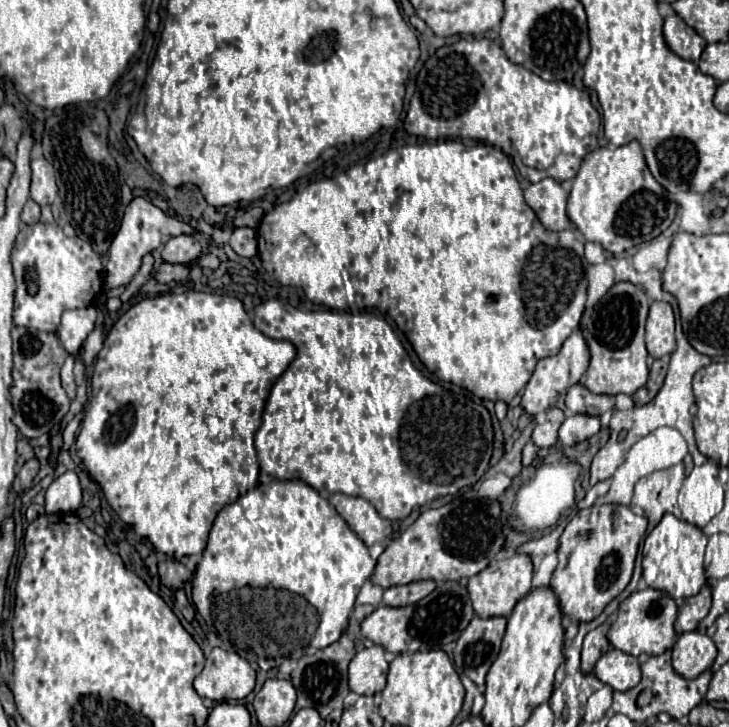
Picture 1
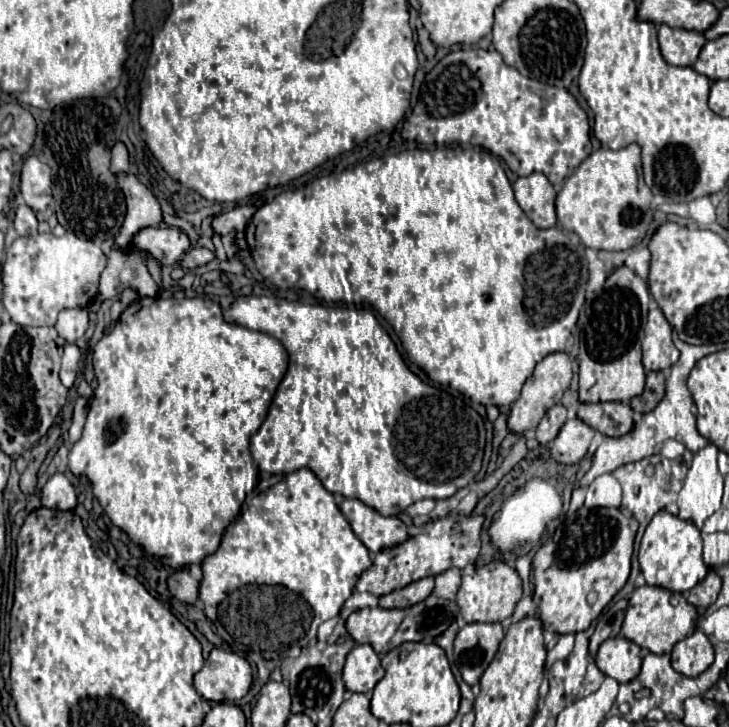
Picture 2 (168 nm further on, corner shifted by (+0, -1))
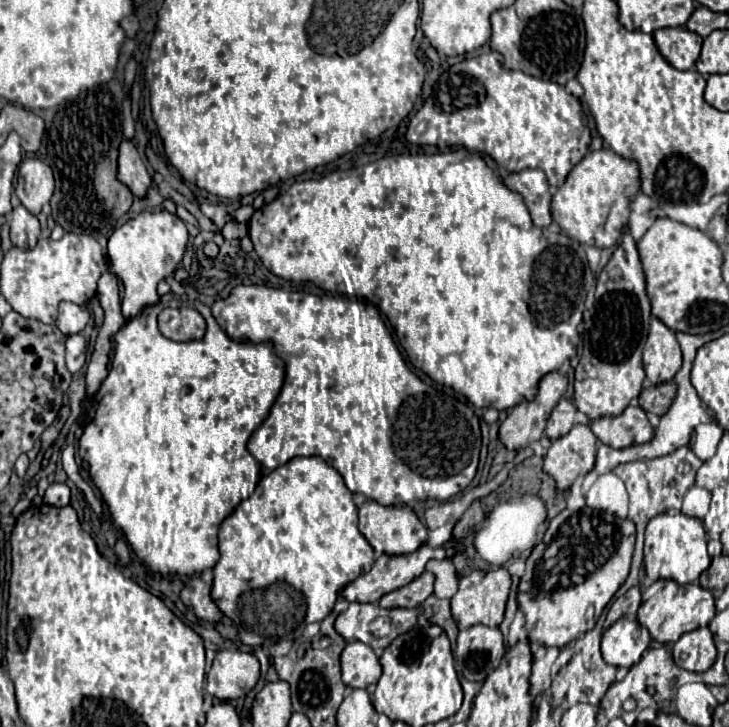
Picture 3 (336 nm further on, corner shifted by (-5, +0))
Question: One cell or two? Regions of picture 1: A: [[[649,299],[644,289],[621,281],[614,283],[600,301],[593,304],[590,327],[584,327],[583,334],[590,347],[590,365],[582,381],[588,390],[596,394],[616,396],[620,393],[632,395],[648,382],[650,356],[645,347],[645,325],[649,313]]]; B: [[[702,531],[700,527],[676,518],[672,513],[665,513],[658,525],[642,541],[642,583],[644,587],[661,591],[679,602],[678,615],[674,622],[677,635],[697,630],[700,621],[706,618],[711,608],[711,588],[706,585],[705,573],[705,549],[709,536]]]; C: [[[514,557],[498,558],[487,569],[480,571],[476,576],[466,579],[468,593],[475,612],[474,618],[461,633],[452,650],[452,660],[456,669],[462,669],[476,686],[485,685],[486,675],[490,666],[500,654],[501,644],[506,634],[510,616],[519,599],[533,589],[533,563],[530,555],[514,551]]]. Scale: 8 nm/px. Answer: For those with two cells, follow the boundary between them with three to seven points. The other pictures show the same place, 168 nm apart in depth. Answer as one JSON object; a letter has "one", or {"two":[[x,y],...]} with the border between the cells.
{"A":"one","B":{"two":[[705,584],[695,594],[679,602]]},"C":{"two":[[475,615],[478,614],[483,617],[500,615],[506,617]]}}

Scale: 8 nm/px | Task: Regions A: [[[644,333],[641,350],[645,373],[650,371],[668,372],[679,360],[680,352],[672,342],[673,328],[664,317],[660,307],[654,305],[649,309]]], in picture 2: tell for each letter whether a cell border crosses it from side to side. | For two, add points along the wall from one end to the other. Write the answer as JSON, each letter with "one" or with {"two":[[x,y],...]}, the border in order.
{"A":"one"}

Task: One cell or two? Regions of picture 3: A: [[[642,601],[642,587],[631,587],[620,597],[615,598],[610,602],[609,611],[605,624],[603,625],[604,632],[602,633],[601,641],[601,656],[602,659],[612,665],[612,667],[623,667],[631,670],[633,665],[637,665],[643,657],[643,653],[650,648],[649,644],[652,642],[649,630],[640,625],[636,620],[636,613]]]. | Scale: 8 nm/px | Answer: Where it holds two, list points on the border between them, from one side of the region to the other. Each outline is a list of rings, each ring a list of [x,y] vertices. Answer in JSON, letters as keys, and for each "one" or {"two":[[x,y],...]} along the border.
{"A":{"two":[[635,618],[623,616],[604,630]]}}

